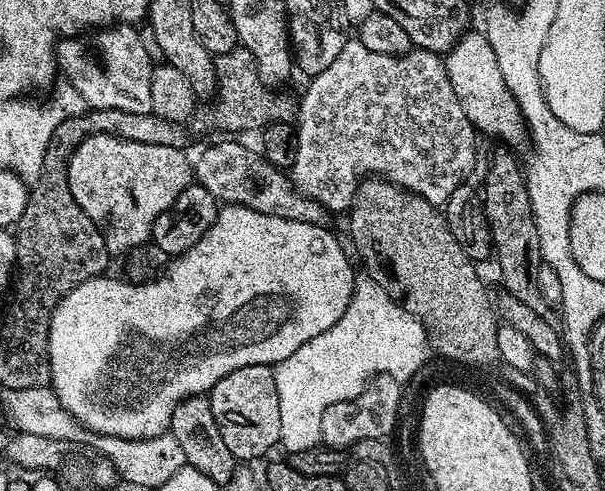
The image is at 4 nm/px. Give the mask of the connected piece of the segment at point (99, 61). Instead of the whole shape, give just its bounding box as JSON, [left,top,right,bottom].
[57,23,155,113]

